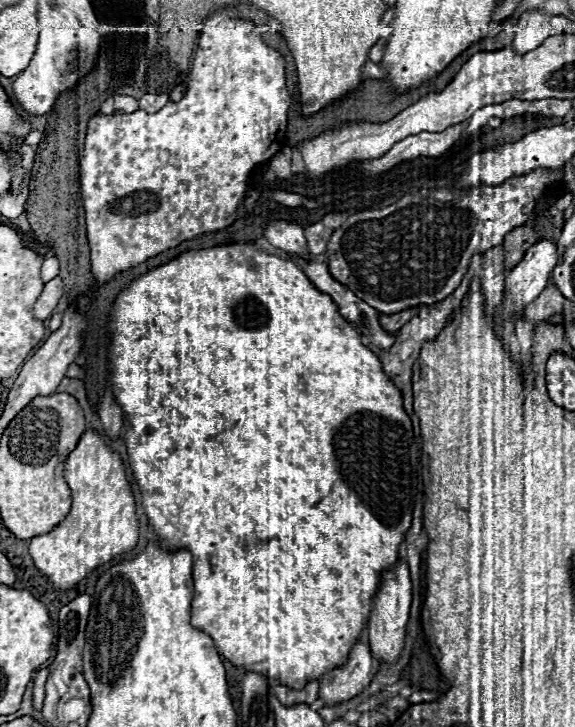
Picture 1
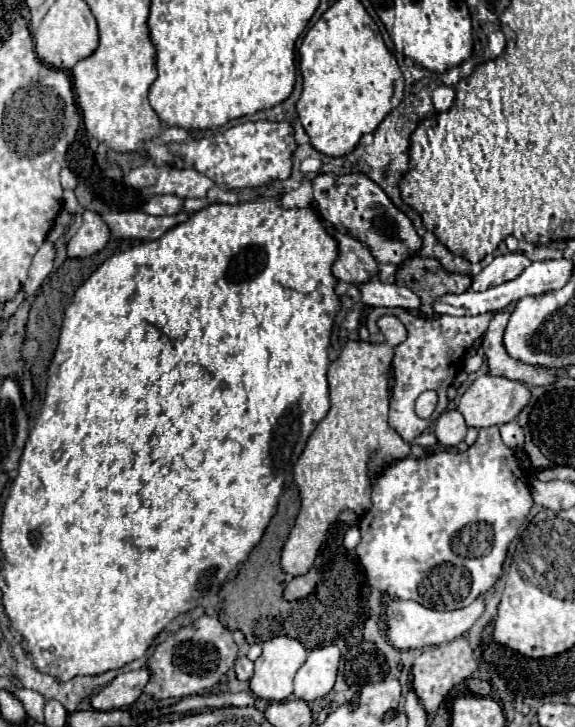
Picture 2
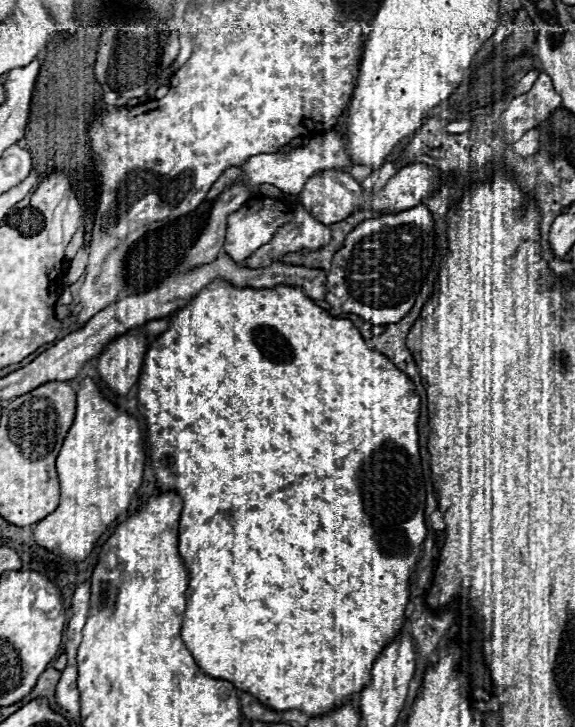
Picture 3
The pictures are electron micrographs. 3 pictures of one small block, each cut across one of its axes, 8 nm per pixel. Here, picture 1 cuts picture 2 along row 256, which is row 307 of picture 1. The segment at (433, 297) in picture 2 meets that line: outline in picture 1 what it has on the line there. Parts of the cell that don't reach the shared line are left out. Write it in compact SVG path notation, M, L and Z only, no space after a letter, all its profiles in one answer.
M414 306L414 308L406 308L406 310L402 310L402 312L396 312L396 314L392 314L392 316L380 316L380 324L382 324L382 328L388 330L388 332L398 332L412 316L416 316L416 314L420 312L420 308L422 308L422 306Z

